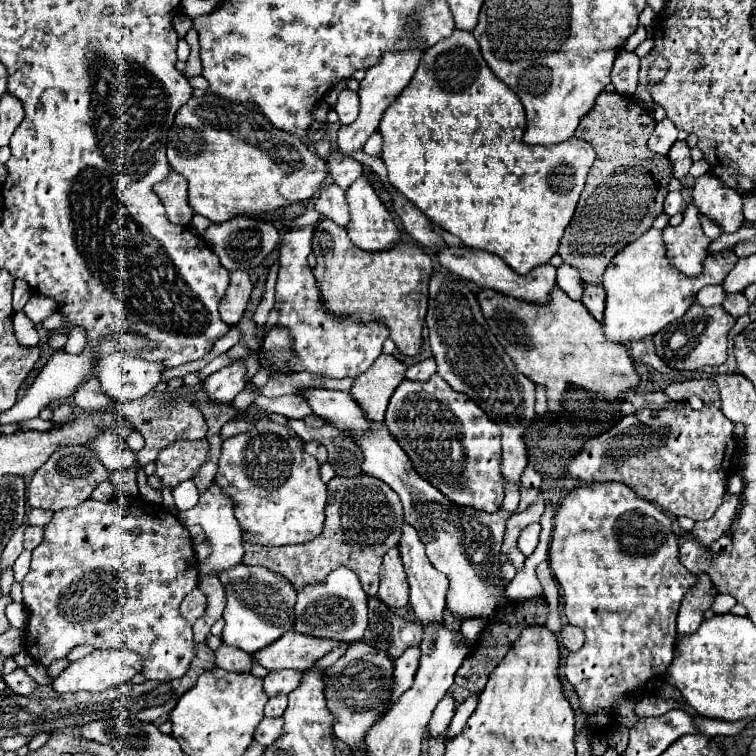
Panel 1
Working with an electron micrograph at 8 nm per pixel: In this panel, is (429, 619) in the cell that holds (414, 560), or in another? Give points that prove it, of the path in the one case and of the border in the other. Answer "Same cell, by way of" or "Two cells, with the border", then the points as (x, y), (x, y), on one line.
Same cell, by way of (436, 609)

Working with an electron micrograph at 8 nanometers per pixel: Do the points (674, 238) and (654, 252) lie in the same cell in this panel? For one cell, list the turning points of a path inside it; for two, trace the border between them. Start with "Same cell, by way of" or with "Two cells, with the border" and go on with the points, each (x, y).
Two cells, with the border (662, 230), (667, 259), (682, 274), (688, 275), (690, 278), (697, 278), (703, 272), (705, 259), (710, 254)

